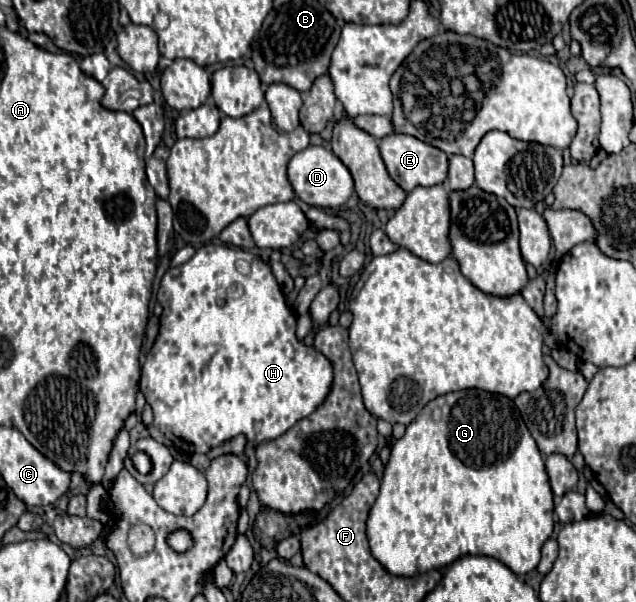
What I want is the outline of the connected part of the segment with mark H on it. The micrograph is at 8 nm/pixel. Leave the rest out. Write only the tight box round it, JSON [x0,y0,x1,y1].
[140,246,332,454]

